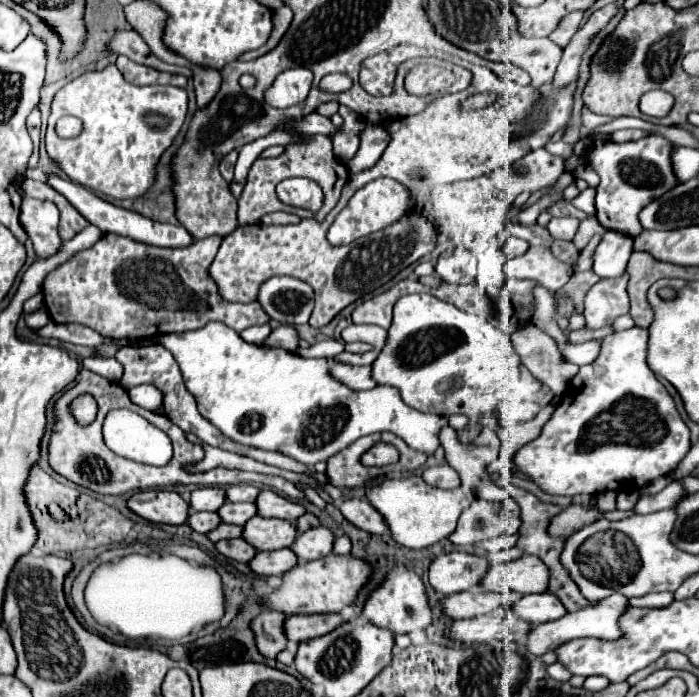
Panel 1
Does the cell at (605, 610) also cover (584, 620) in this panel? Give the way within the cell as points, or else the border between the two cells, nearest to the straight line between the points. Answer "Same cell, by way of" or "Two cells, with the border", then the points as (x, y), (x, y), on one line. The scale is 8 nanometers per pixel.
Same cell, by way of (594, 615)

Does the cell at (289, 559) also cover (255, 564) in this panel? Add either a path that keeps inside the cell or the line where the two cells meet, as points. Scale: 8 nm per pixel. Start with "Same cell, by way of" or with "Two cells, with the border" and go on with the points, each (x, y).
Same cell, by way of (272, 569)

